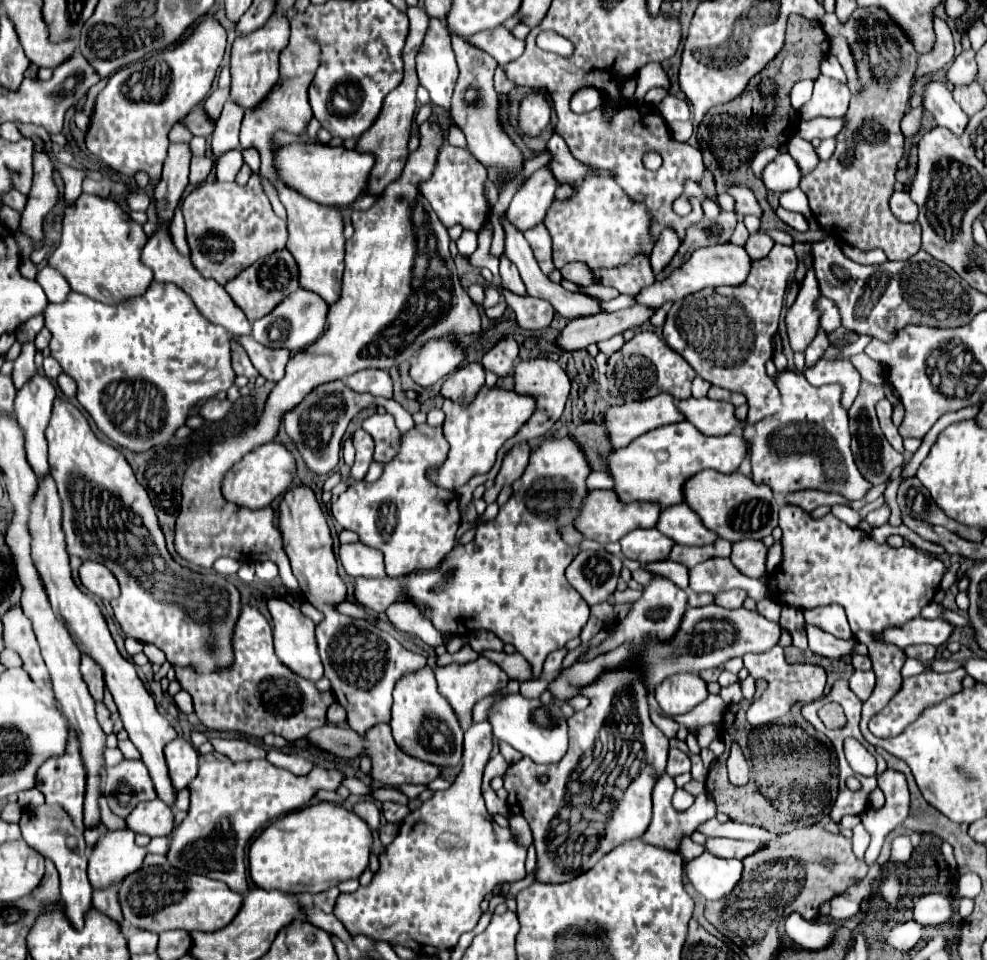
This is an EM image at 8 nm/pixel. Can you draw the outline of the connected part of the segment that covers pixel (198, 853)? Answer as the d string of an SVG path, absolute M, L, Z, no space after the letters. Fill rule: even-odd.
M212 753L203 756L208 757L200 759L200 771L190 783L188 817L172 831L166 857L176 869L226 881L226 885L238 889L238 893L248 893L244 861L246 847L256 831L264 829L272 819L306 807L320 789L336 791L346 777L344 771L326 769L322 765L314 765L308 775L298 777L264 759L234 763L227 758L218 760Z

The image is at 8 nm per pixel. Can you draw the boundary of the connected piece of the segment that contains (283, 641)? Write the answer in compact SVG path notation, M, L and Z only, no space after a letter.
M270 599L268 609L274 619L274 649L276 649L276 657L282 661L282 665L286 665L296 675L310 679L314 683L318 679L322 679L324 669L322 669L322 661L318 655L318 645L316 645L316 637L314 637L314 621L304 617L298 607L292 607L280 599Z

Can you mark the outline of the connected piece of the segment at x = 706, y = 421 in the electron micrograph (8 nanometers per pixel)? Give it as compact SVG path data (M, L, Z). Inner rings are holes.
M690 397L684 401L678 401L678 409L686 415L690 423L694 423L694 427L700 433L706 433L706 435L726 435L734 427L742 425L742 421L738 421L734 415L736 407L730 405L728 401L712 401L708 397L702 397L702 399Z

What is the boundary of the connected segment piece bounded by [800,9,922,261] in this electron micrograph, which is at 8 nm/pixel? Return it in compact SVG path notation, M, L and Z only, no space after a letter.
M856 9L846 25L840 25L832 15L826 15L822 19L822 27L828 35L844 35L850 41L864 93L860 99L852 99L850 109L844 115L844 129L840 135L836 135L838 147L834 155L828 161L820 161L814 171L804 175L800 189L808 195L810 209L828 235L862 251L880 247L890 261L906 261L920 251L922 229L918 221L898 221L890 211L890 197L894 193L898 161L904 157L904 135L900 131L900 119L906 113L918 53L914 53L910 41L902 37L902 31L890 21L890 17L886 17L886 13L882 13L882 9Z

